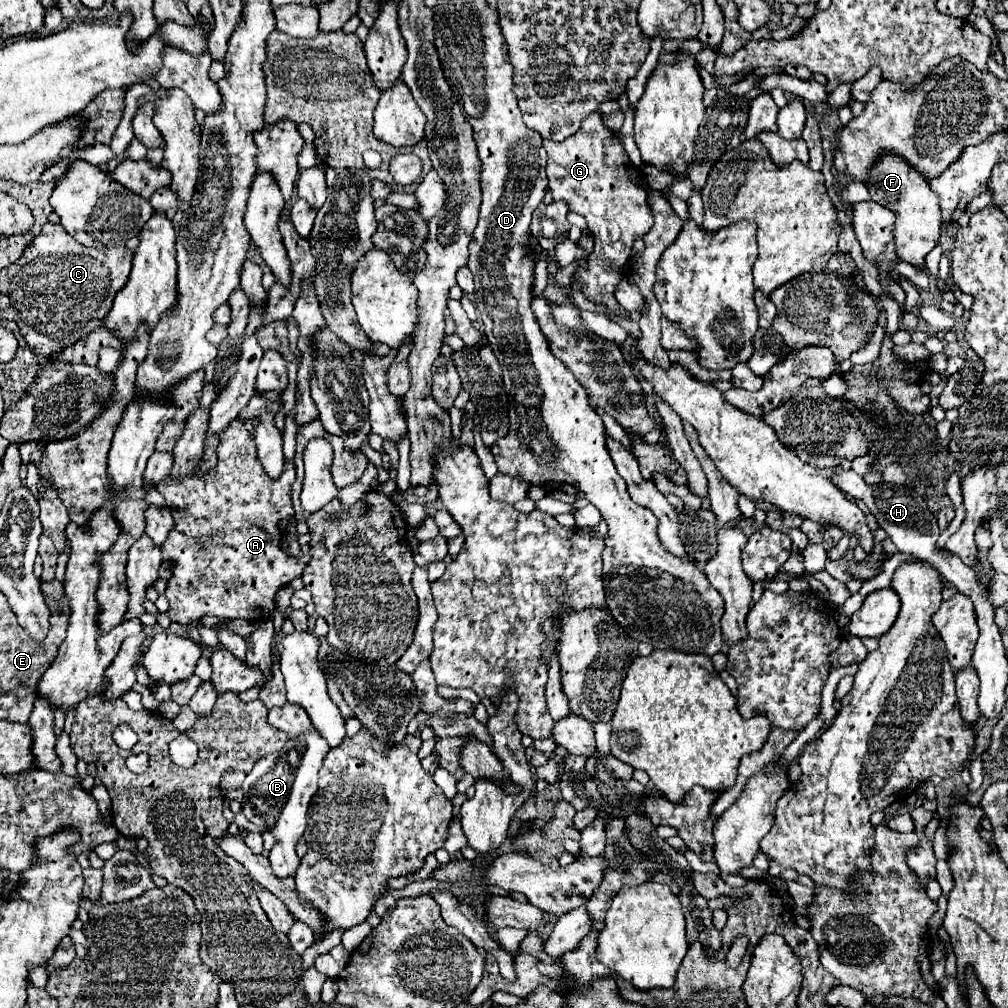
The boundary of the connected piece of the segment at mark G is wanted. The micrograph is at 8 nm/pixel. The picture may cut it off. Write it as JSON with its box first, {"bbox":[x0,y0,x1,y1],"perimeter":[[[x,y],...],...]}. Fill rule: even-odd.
{"bbox":[544,113,654,345],"perimeter":[[[590,113],[584,119],[582,127],[574,135],[566,137],[566,141],[558,143],[546,139],[544,149],[548,153],[548,187],[554,199],[564,199],[570,211],[580,213],[588,221],[588,229],[594,239],[594,251],[588,261],[590,265],[576,269],[572,277],[572,287],[580,289],[594,305],[604,305],[606,313],[580,311],[580,317],[584,325],[596,335],[622,345],[622,341],[626,341],[628,337],[628,331],[620,329],[618,325],[608,329],[608,315],[614,313],[624,319],[630,317],[630,313],[618,305],[614,293],[620,279],[629,274],[624,271],[629,265],[632,243],[638,237],[644,237],[646,231],[650,231],[650,227],[654,225],[654,215],[646,203],[646,189],[644,185],[632,181],[632,177],[628,175],[626,165],[630,163],[630,159],[624,151],[624,145],[620,143],[618,135],[600,121],[598,113]],[[622,247],[628,247],[626,255],[622,255]]]}

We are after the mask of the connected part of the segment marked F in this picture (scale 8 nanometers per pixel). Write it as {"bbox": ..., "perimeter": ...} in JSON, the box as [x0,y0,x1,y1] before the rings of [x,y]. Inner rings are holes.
{"bbox":[866,153,942,267],"perimeter":[[[886,153],[872,165],[872,169],[868,169],[866,187],[870,191],[872,201],[892,209],[898,215],[894,225],[898,257],[916,267],[922,267],[924,257],[936,247],[940,239],[940,225],[942,225],[940,199],[930,189],[928,179],[916,167],[912,167],[904,157]]]}

